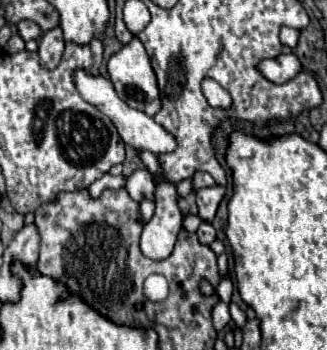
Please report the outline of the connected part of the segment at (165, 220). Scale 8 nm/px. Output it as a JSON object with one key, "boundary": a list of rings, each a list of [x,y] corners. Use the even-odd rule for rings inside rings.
{"boundary":[[[138,153],[146,169],[156,177],[156,213],[146,223],[140,239],[140,249],[148,259],[166,259],[176,243],[176,235],[182,225],[182,213],[176,201],[176,183],[166,179],[162,165],[154,153]]]}

